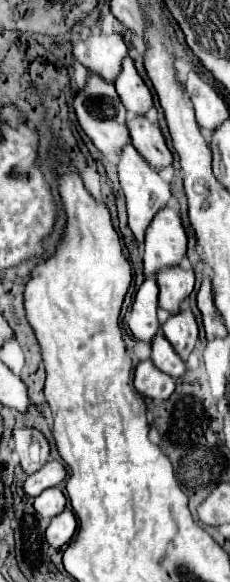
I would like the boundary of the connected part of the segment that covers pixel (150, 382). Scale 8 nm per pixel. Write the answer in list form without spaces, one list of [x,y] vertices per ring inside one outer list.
[[[146,359],[140,361],[134,371],[134,387],[144,397],[168,399],[174,393],[176,385],[170,375],[162,373],[160,369],[156,369],[156,365],[150,359]]]

